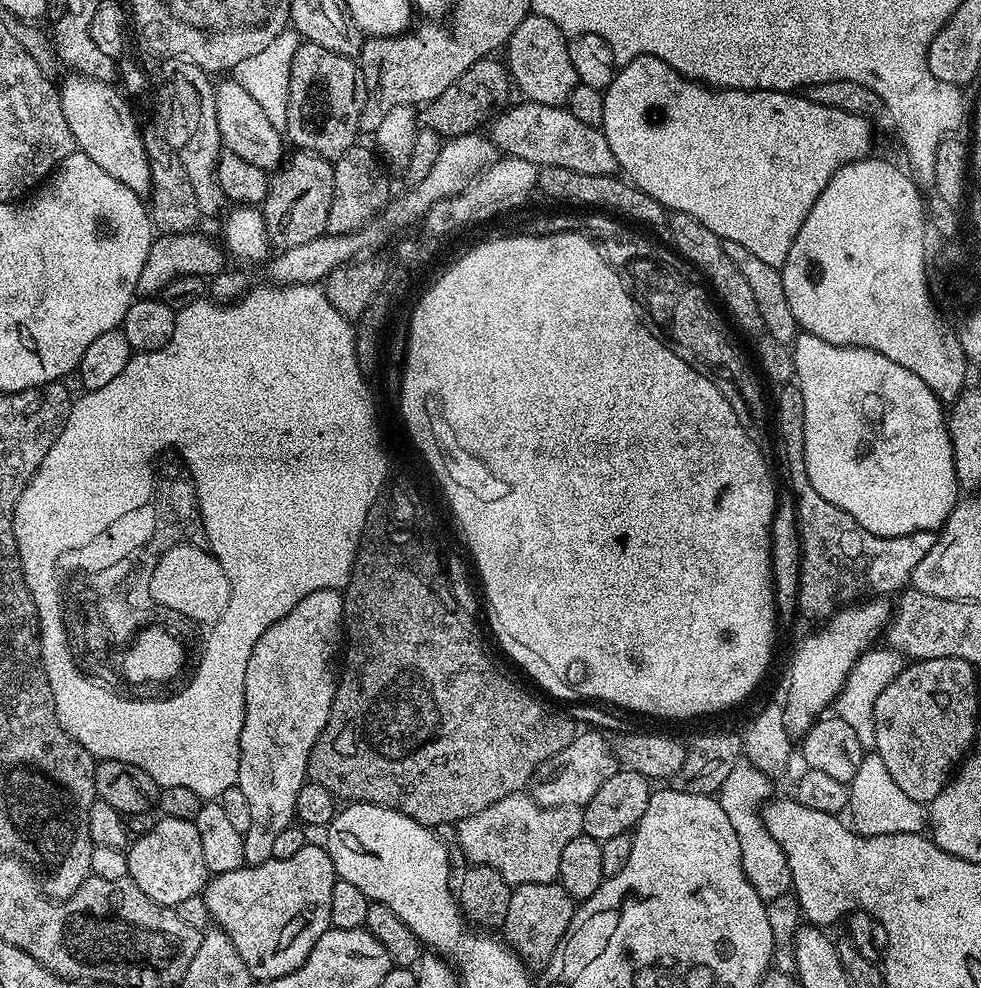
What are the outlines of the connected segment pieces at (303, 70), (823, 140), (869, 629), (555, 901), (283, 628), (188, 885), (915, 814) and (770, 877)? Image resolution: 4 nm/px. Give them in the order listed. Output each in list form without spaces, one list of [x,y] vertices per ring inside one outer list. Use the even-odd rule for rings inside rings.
[[[311,42],[301,43],[290,70],[290,98],[286,110],[288,119],[286,136],[291,143],[292,140],[296,143],[297,149],[313,152],[335,162],[342,154],[346,154],[346,150],[350,150],[357,143],[356,136],[361,135],[360,119],[365,102],[366,82],[355,59],[339,56]]]
[[[639,56],[629,64],[623,65],[617,71],[616,77],[610,82],[610,86],[604,92],[604,123],[602,131],[606,142],[610,142],[610,150],[614,150],[614,156],[618,158],[620,172],[627,179],[636,184],[650,198],[662,202],[662,206],[669,213],[681,212],[706,226],[721,240],[738,242],[738,246],[746,246],[750,254],[762,258],[766,266],[783,268],[786,262],[786,254],[790,246],[794,246],[794,238],[798,238],[798,230],[802,230],[802,222],[810,214],[814,202],[826,190],[830,178],[842,166],[853,164],[856,160],[865,159],[872,148],[872,124],[873,121],[866,116],[858,114],[846,114],[846,110],[834,110],[834,106],[822,106],[818,102],[809,100],[807,95],[793,94],[791,92],[747,92],[741,88],[713,88],[705,86],[695,80],[687,80],[681,72],[676,72],[662,58],[653,56]]]
[[[869,598],[859,606],[841,608],[840,611],[823,621],[817,627],[820,628],[817,632],[810,633],[797,646],[796,653],[792,656],[792,665],[788,668],[788,697],[782,700],[788,733],[793,738],[803,737],[804,733],[810,730],[812,724],[815,724],[818,718],[823,717],[829,711],[830,705],[836,699],[836,695],[842,690],[850,670],[856,664],[856,659],[863,655],[864,652],[869,651],[879,641],[876,640],[879,636],[881,639],[882,633],[887,629],[888,621],[891,620],[894,611],[893,605],[888,603],[889,601],[884,598]]]
[[[558,882],[515,885],[510,894],[510,910],[506,910],[503,939],[519,956],[525,968],[542,970],[550,962],[560,939],[566,934],[576,910],[577,905],[572,896],[566,894],[566,890]]]
[[[335,588],[318,590],[314,594],[302,598],[298,602],[298,606],[294,606],[294,610],[290,610],[290,614],[286,614],[286,618],[276,620],[269,625],[267,631],[262,634],[262,638],[258,638],[258,642],[254,646],[254,650],[246,662],[244,721],[242,722],[242,738],[240,739],[240,765],[238,766],[238,778],[236,779],[238,787],[242,790],[242,794],[246,794],[246,803],[250,805],[250,830],[243,832],[245,865],[261,864],[262,862],[271,860],[272,851],[274,850],[274,838],[276,838],[282,830],[293,827],[296,814],[296,803],[298,802],[298,790],[302,790],[302,786],[308,780],[308,759],[312,753],[312,748],[318,742],[318,738],[322,734],[322,730],[330,718],[330,710],[332,709],[336,685],[338,683],[338,667],[336,668],[336,660],[338,664],[338,657],[341,655],[342,641],[345,639],[345,636],[343,595]]]
[[[161,815],[152,829],[137,835],[129,843],[128,879],[156,904],[175,908],[177,904],[201,895],[210,873],[202,862],[202,838],[198,838],[195,820]]]
[[[872,754],[865,763],[858,766],[852,783],[848,785],[847,815],[852,815],[850,827],[860,836],[881,836],[882,834],[923,833],[930,820],[930,812],[925,805],[914,802],[894,782],[890,770],[886,770],[882,758]]]
[[[741,762],[734,766],[734,770],[730,770],[730,775],[726,777],[726,782],[722,782],[718,793],[722,810],[726,810],[726,818],[730,818],[734,834],[738,834],[738,846],[742,846],[742,870],[750,886],[754,886],[756,893],[765,902],[792,892],[790,862],[786,862],[782,846],[774,842],[774,838],[766,830],[763,819],[758,815],[762,802],[773,799],[772,784],[773,781],[762,770],[758,770],[753,764]]]

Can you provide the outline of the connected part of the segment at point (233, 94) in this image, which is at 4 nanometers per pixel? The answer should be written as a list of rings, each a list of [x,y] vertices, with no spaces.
[[[224,78],[221,84],[215,85],[214,110],[218,114],[218,130],[220,131],[221,145],[227,151],[238,154],[238,158],[246,158],[246,162],[265,170],[279,169],[282,161],[285,159],[284,144],[285,137],[266,118],[266,110],[250,98],[250,93],[238,86],[238,82],[231,78]]]

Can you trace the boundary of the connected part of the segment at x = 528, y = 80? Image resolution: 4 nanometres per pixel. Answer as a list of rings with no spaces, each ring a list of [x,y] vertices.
[[[530,14],[508,39],[506,67],[518,92],[533,104],[563,105],[577,86],[576,67],[570,58],[569,37],[550,18]]]

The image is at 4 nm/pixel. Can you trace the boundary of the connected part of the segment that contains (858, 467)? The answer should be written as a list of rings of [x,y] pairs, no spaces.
[[[800,332],[792,348],[794,358],[795,383],[802,390],[802,406],[804,407],[804,462],[806,474],[810,478],[810,486],[826,498],[826,502],[834,502],[838,510],[846,510],[858,526],[870,530],[870,534],[879,536],[905,536],[915,532],[936,532],[944,527],[952,507],[958,499],[958,485],[955,472],[955,454],[952,452],[952,435],[949,432],[949,421],[946,419],[945,405],[937,399],[936,395],[918,378],[918,374],[910,374],[906,366],[898,366],[898,362],[890,362],[882,354],[869,348],[847,348],[834,346],[830,342],[822,342],[809,332]]]

